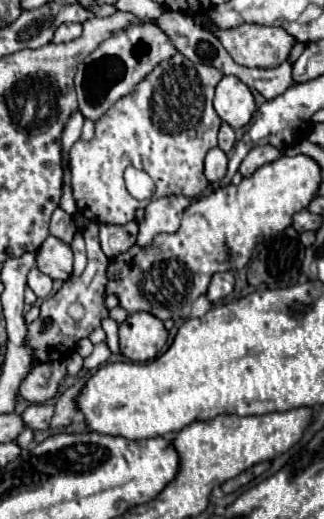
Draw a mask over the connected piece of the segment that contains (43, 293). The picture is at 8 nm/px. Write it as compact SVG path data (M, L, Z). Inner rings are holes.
M33 267L31 271L29 271L29 287L35 291L35 295L37 297L47 297L49 293L51 293L51 285L53 285L53 281L51 281L51 277L49 275L45 275L45 273L41 273L37 267Z

